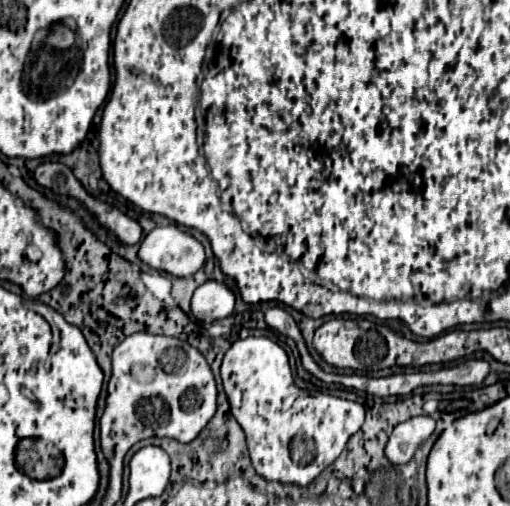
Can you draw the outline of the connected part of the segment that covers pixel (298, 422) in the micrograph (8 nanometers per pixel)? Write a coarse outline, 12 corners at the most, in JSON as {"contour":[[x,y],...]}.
{"contour":[[270,338],[234,342],[224,392],[268,482],[308,486],[362,404],[296,388]]}

